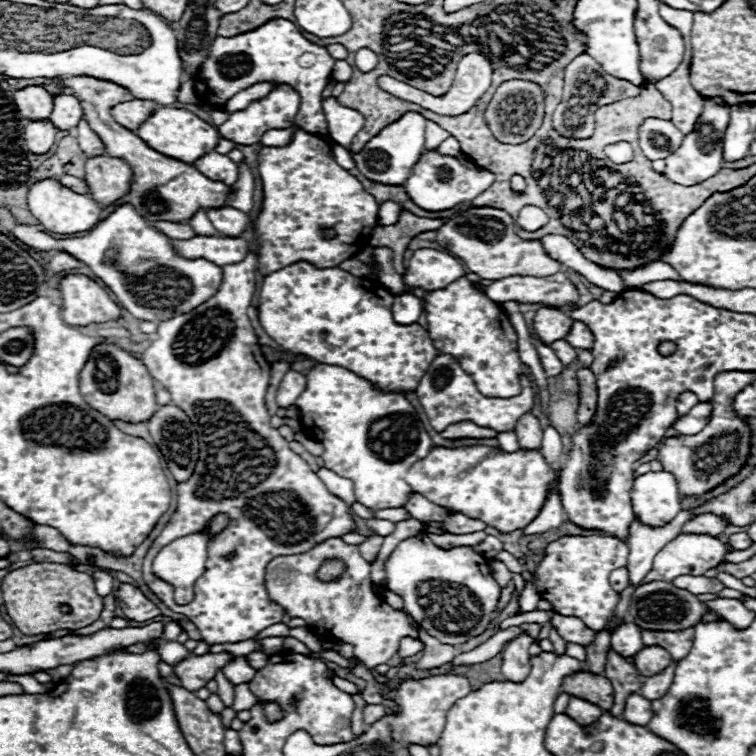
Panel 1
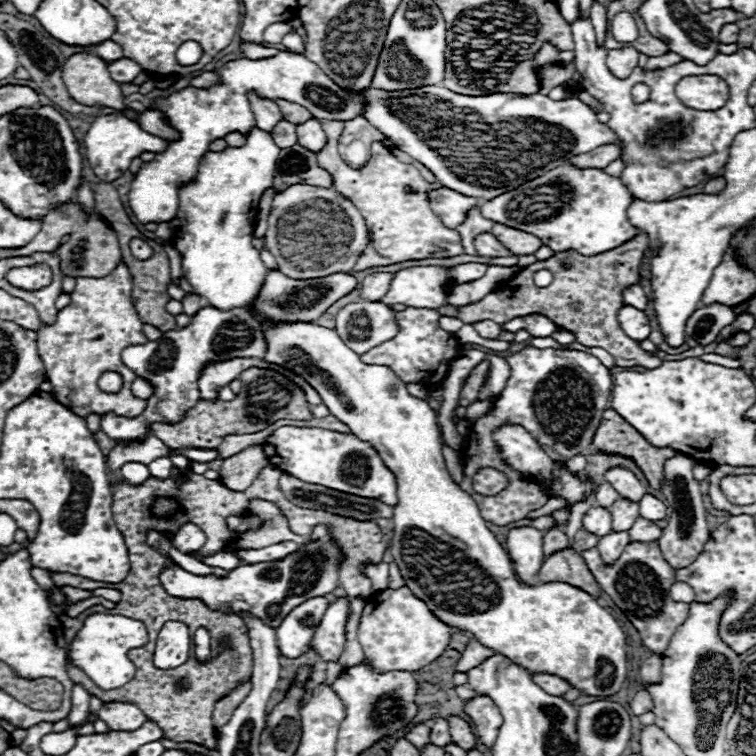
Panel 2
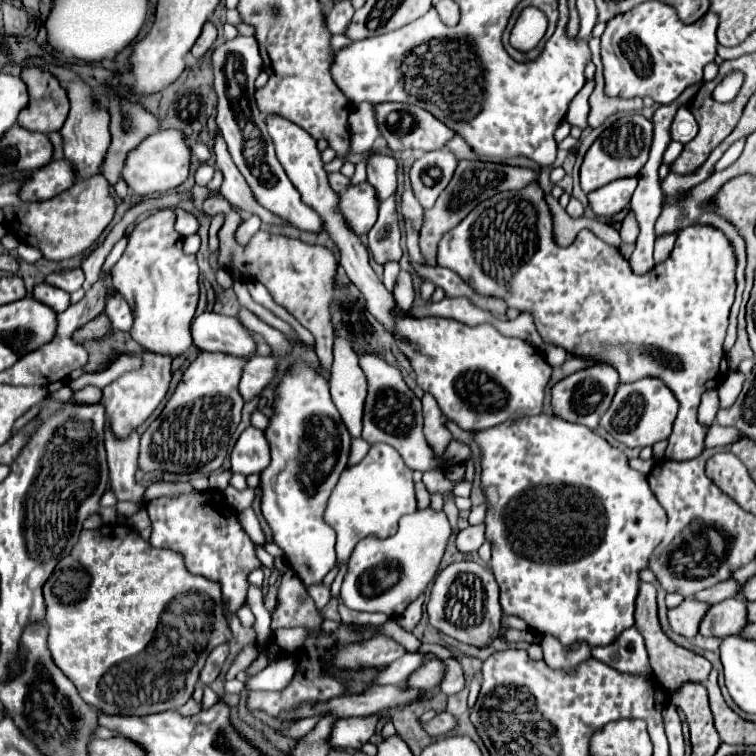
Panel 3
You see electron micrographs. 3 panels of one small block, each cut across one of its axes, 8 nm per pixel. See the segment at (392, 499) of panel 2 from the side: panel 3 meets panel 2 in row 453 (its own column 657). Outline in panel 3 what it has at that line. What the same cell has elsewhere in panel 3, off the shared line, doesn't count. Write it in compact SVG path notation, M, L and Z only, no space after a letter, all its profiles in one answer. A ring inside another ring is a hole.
M532 184L532 186L526 186L524 190L518 190L518 192L500 192L484 202L480 202L456 228L452 228L450 232L446 232L438 244L438 256L436 260L440 262L440 266L444 268L450 268L454 272L458 272L476 292L480 294L492 294L492 296L500 296L506 300L508 306L512 308L518 308L520 312L530 312L534 316L534 324L538 328L538 334L542 336L542 340L546 342L552 342L552 344L558 344L562 348L566 348L570 354L578 354L578 356L594 356L594 358L602 358L606 364L612 364L618 372L620 372L620 382L632 382L632 380L638 380L642 376L656 376L660 380L666 382L666 386L674 392L674 396L678 398L680 402L680 412L674 420L674 430L670 434L670 444L666 448L666 458L674 458L674 460L690 460L694 456L698 456L702 450L704 450L704 436L706 436L706 430L704 426L698 424L696 420L696 410L698 410L698 404L700 404L700 396L702 392L706 392L708 388L718 388L720 382L726 378L726 372L728 372L728 364L724 360L724 338L726 338L726 328L728 328L728 312L730 312L730 306L734 302L734 290L736 290L736 280L734 280L734 268L736 268L736 256L734 256L734 250L732 246L728 244L726 236L716 230L716 228L708 228L708 226L690 226L686 230L682 230L676 238L674 248L672 250L672 256L662 262L662 264L656 264L648 274L642 274L642 276L636 276L630 266L628 266L628 260L620 256L620 252L608 244L604 244L600 238L596 238L594 232L590 230L580 230L580 234L576 236L576 240L568 246L568 248L560 248L554 244L554 238L552 238L552 216L550 216L550 210L548 210L548 204L544 200L544 192L540 190L538 184Z

